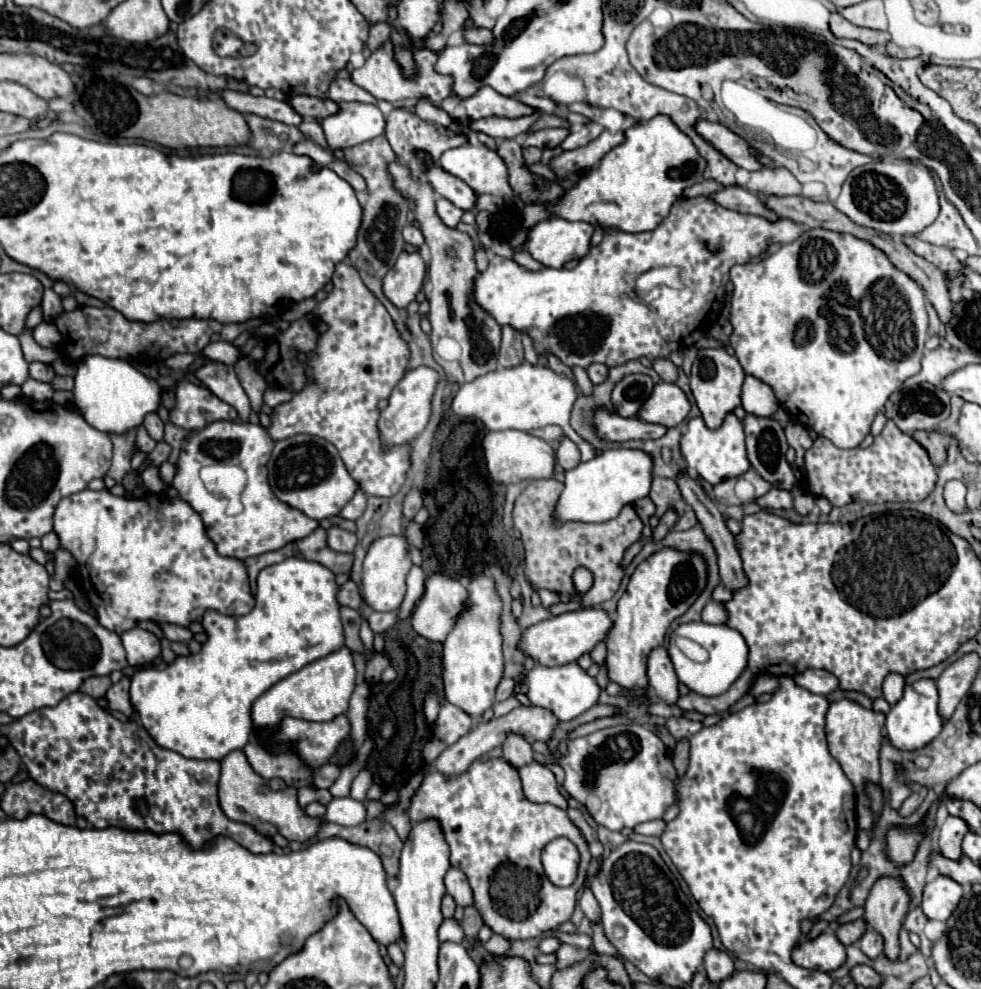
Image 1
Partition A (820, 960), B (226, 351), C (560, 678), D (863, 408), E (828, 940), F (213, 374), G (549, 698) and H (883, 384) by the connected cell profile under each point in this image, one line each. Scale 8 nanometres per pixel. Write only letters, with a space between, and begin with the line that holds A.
A E
B
C G
D H
F

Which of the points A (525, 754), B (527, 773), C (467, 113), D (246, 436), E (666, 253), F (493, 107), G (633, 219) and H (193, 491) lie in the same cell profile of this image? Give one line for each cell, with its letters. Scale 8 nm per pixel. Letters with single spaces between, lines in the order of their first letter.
A
B
C F
D H
E
G

